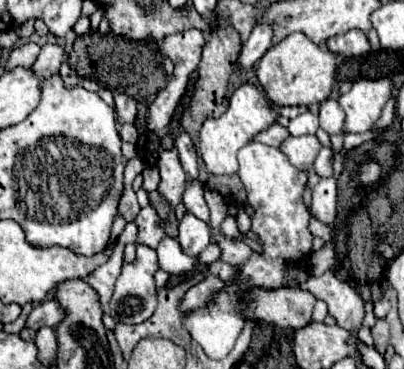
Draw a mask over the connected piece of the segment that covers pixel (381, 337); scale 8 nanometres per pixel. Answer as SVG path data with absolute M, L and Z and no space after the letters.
M378 319L376 325L372 327L372 337L374 337L374 347L384 353L388 347L388 323L384 319Z

